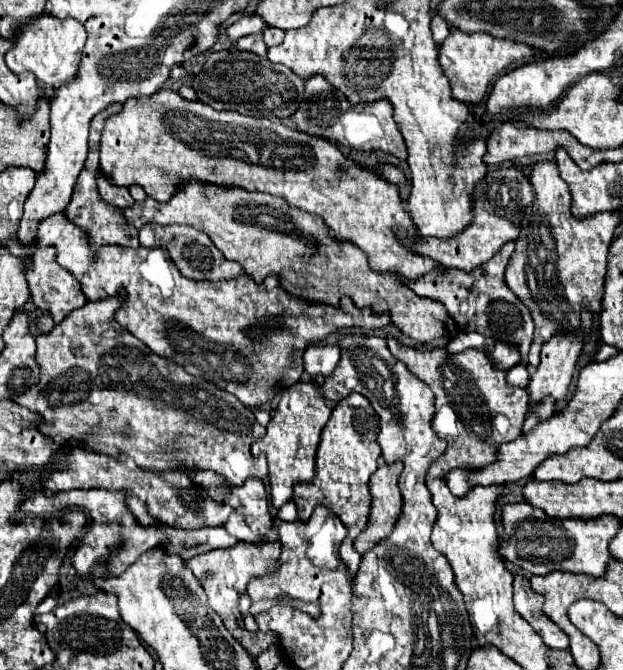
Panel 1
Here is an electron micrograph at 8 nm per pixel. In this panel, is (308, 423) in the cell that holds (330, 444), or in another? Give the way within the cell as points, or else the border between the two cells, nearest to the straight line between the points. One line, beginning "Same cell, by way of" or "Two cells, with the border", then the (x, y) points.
Two cells, with the border (296, 487), (300, 483), (312, 483), (313, 478), (316, 476), (317, 450), (320, 448), (321, 434), (324, 432), (325, 426), (331, 417), (332, 409)

